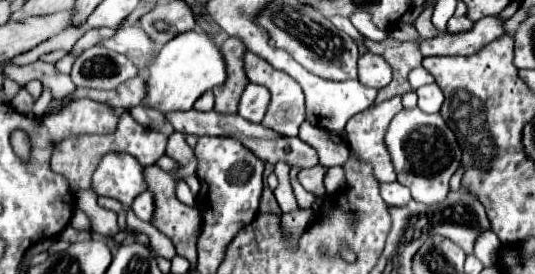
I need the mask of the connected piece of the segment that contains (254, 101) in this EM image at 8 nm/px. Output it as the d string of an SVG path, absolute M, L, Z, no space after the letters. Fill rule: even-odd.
M248 83L246 91L242 93L240 105L238 105L238 115L248 119L250 123L262 123L262 117L266 115L268 109L268 91L262 85Z

